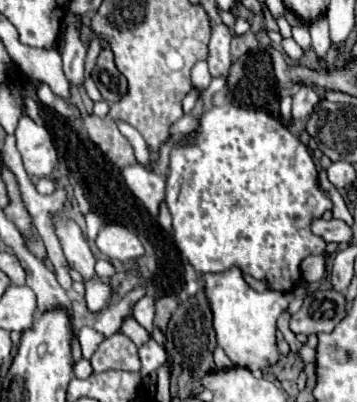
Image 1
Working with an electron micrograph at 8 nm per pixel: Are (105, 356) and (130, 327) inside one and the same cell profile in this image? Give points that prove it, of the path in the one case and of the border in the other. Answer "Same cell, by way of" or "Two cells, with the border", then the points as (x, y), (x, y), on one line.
Two cells, with the border (119, 333), (128, 336), (128, 338), (130, 338), (130, 340), (132, 340), (132, 342), (134, 342), (134, 344), (137, 347), (139, 347)

